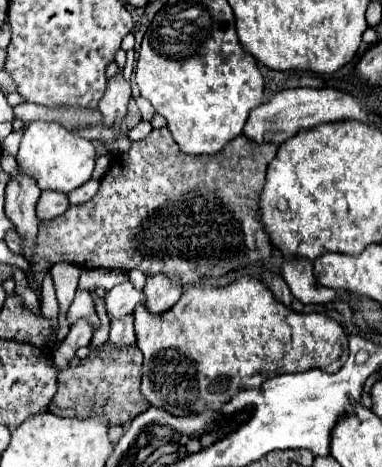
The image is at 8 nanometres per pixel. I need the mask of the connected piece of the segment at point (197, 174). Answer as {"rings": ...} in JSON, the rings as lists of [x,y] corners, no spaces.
{"rings":[[[168,127],[152,129],[152,133],[146,139],[134,141],[132,147],[126,153],[118,153],[118,155],[112,157],[110,169],[100,179],[100,189],[96,191],[96,195],[90,201],[86,201],[82,205],[68,207],[64,211],[64,215],[58,215],[52,221],[40,223],[34,263],[50,261],[50,265],[56,265],[56,263],[66,261],[66,263],[86,267],[86,269],[116,269],[116,271],[122,271],[122,273],[128,273],[132,269],[140,269],[146,277],[162,273],[162,275],[174,279],[182,289],[186,289],[188,285],[200,285],[200,283],[206,283],[210,279],[218,279],[218,277],[222,277],[230,271],[244,269],[244,267],[254,265],[254,263],[264,263],[272,257],[272,245],[268,241],[268,235],[262,231],[262,223],[258,221],[258,199],[260,199],[260,191],[264,187],[264,181],[266,181],[266,167],[274,159],[276,151],[278,151],[278,147],[272,145],[272,143],[252,143],[244,135],[238,135],[216,155],[188,155],[188,153],[180,151],[180,147],[174,143]]]}

